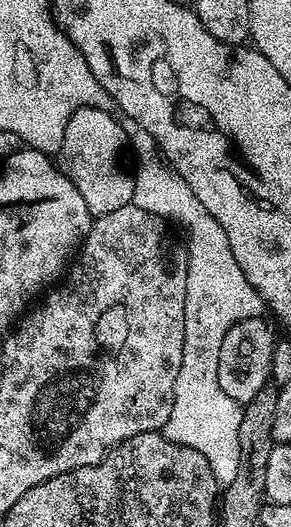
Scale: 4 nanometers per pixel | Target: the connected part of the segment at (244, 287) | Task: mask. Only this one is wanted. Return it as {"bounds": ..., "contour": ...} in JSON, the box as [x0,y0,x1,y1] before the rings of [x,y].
{"bounds":[124,119,266,486],"contour":[[[130,119],[124,121],[125,134],[128,143],[131,145],[131,152],[137,155],[137,168],[135,164],[135,175],[133,178],[133,204],[139,210],[147,210],[151,214],[161,216],[170,225],[182,228],[186,232],[185,240],[187,251],[189,254],[189,265],[187,266],[187,298],[185,299],[185,313],[183,314],[183,362],[179,366],[179,378],[175,378],[175,390],[173,391],[173,405],[171,406],[171,418],[167,418],[163,435],[171,442],[187,446],[191,450],[199,450],[199,454],[203,454],[203,458],[207,458],[207,466],[211,466],[211,470],[215,474],[218,485],[226,486],[234,481],[235,474],[239,469],[239,424],[242,412],[242,405],[235,402],[235,398],[230,398],[228,394],[223,394],[223,390],[219,386],[219,349],[223,347],[223,338],[227,338],[227,330],[231,330],[231,326],[235,326],[239,322],[243,322],[247,318],[255,318],[261,316],[266,311],[265,299],[257,293],[255,286],[251,286],[251,282],[247,282],[247,274],[243,274],[243,269],[239,267],[239,262],[235,262],[235,254],[231,254],[231,242],[227,242],[227,234],[223,234],[223,226],[219,226],[219,222],[215,218],[211,218],[211,214],[207,214],[207,209],[203,207],[203,202],[199,202],[199,198],[195,198],[191,186],[187,186],[185,179],[170,166],[168,160],[161,155],[161,149],[158,148],[155,138],[151,138],[151,134],[147,134],[147,130],[143,130],[143,126],[139,126]]]}

